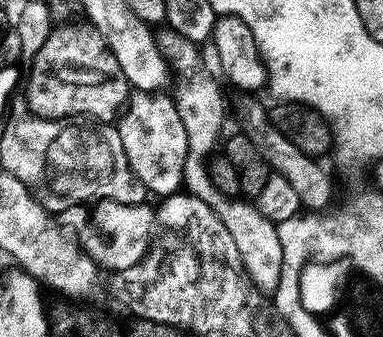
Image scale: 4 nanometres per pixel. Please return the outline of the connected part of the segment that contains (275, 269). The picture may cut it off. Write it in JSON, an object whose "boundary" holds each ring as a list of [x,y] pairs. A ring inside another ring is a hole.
{"boundary":[[[162,30],[154,32],[155,43],[159,47],[160,54],[163,55],[163,60],[167,63],[170,74],[174,76],[175,108],[181,117],[181,125],[185,125],[185,137],[187,138],[183,187],[187,194],[195,195],[209,205],[212,216],[224,223],[225,229],[229,231],[234,244],[237,245],[242,270],[245,272],[250,286],[264,296],[274,296],[277,285],[281,281],[281,265],[283,264],[283,246],[279,228],[268,219],[261,217],[254,202],[226,195],[219,192],[217,186],[213,185],[213,181],[209,177],[207,161],[216,148],[214,145],[219,139],[219,127],[211,120],[211,75],[207,72],[202,57],[199,56],[200,44],[181,37],[181,33],[177,31]]]}

